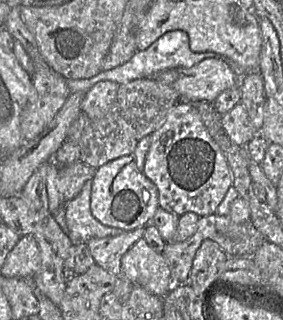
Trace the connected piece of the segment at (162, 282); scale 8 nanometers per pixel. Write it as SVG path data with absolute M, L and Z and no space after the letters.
M139 239L122 257L121 271L133 285L164 298L174 285L168 263L161 253Z

